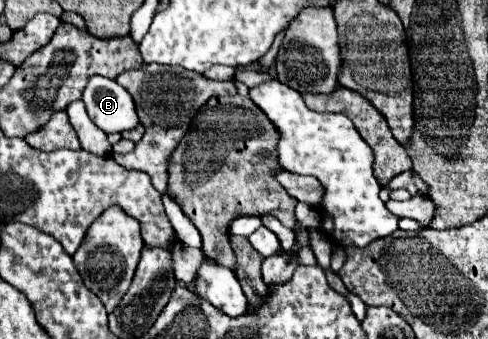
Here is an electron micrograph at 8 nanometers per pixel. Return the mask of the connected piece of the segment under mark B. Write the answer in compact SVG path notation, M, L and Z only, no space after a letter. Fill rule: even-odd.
M100 75L90 77L82 101L92 123L104 133L122 133L138 125L132 95L112 79Z

